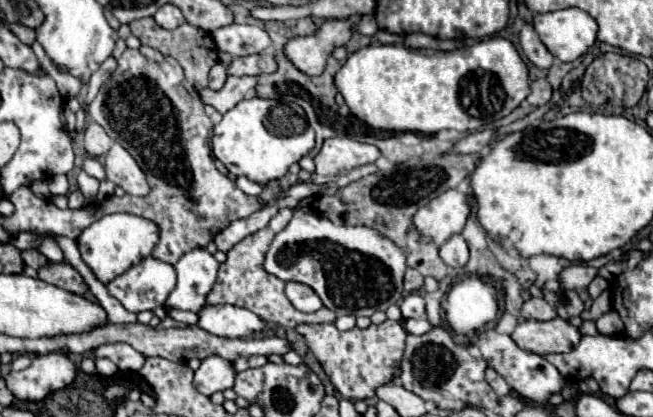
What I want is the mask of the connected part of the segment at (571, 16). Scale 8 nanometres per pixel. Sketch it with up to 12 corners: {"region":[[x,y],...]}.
{"region":[[579,8],[537,14],[541,42],[573,62],[597,40]]}

